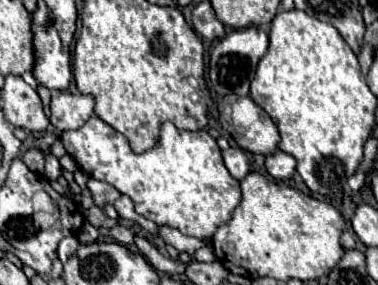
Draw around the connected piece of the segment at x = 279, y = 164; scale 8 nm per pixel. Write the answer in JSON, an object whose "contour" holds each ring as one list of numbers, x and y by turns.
{"contour":[[277,150,275,154,267,156,265,166,267,166,267,172,269,172,275,180,289,180,289,178,293,176,293,172,295,172,297,162,295,162,293,156]]}

